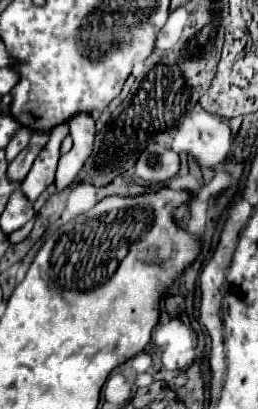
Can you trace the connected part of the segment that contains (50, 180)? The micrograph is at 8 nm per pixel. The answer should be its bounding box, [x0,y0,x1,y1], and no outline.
[22,124,68,202]

